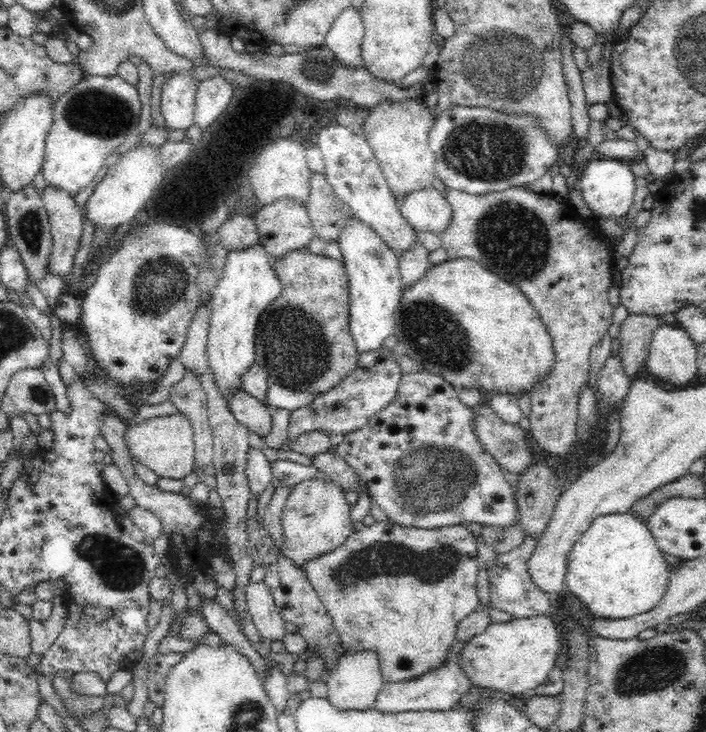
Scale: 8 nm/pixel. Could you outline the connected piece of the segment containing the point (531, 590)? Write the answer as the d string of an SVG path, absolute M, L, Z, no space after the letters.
M525 534L520 546L510 550L508 553L498 554L496 568L489 570L489 591L491 592L491 606L509 614L512 619L530 618L534 616L544 616L550 612L552 597L546 592L538 590L530 580L527 573L527 558L534 552L539 538L536 535Z

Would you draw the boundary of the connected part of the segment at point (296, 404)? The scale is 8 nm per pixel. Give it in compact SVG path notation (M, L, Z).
M267 382L267 385L268 394L262 398L271 409L280 408L294 412L298 408L312 405L317 400L318 395L312 392L289 389L274 382Z

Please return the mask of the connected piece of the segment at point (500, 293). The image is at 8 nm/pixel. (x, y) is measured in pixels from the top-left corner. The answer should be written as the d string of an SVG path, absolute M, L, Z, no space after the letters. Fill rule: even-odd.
M457 258L431 264L428 270L401 292L401 303L395 310L394 335L398 338L398 351L426 371L442 375L455 389L479 388L493 394L519 394L530 392L538 380L554 366L552 339L539 314L522 291L502 280L478 261Z

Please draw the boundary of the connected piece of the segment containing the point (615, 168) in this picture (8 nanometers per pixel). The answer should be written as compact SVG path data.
M596 156L588 161L586 168L581 174L578 174L576 188L582 190L582 195L586 199L588 214L596 215L600 218L606 216L618 220L622 215L626 215L628 210L630 210L630 206L632 206L635 178L636 176L630 169L630 165L624 164L623 161Z

